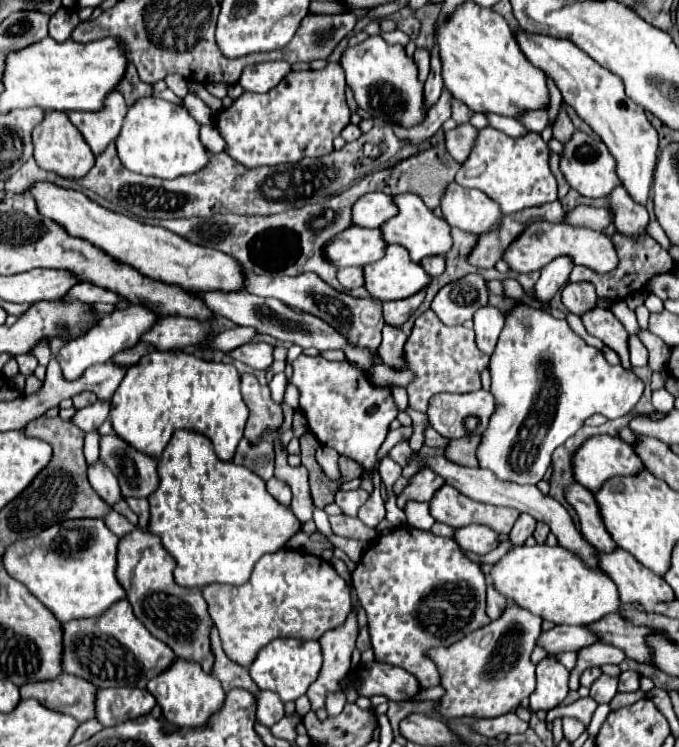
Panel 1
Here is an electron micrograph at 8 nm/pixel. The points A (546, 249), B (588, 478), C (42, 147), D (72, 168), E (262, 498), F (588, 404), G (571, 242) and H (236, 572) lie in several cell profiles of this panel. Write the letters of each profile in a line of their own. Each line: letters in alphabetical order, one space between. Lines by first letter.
A G
B
C D
E H
F

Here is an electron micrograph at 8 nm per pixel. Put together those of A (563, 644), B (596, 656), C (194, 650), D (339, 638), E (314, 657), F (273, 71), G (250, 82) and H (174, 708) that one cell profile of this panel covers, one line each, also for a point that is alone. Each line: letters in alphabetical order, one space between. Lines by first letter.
A
B
C
D
E
F G
H

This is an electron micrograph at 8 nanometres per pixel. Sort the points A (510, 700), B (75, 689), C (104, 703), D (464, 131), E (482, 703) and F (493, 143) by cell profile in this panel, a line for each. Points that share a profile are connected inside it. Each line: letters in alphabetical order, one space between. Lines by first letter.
A E
B
C
D
F

